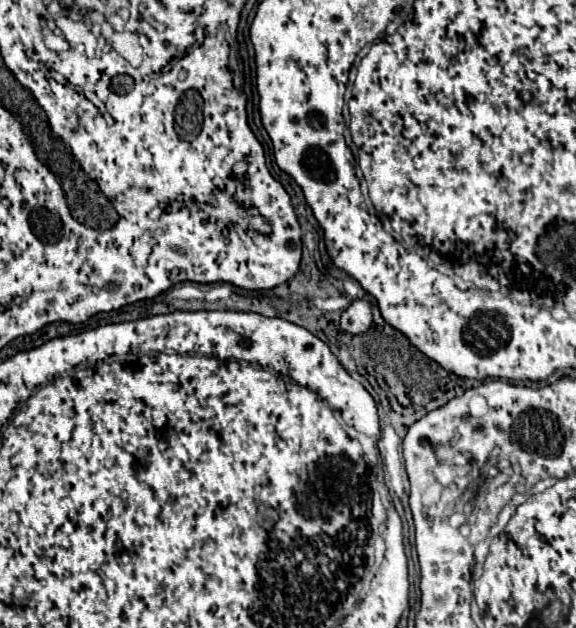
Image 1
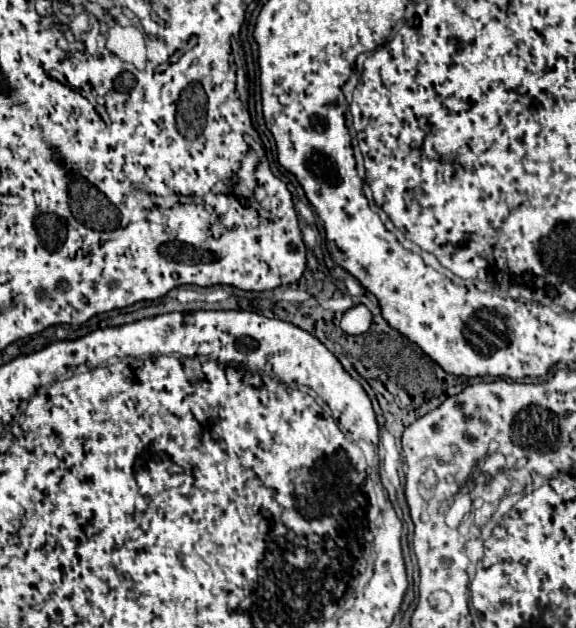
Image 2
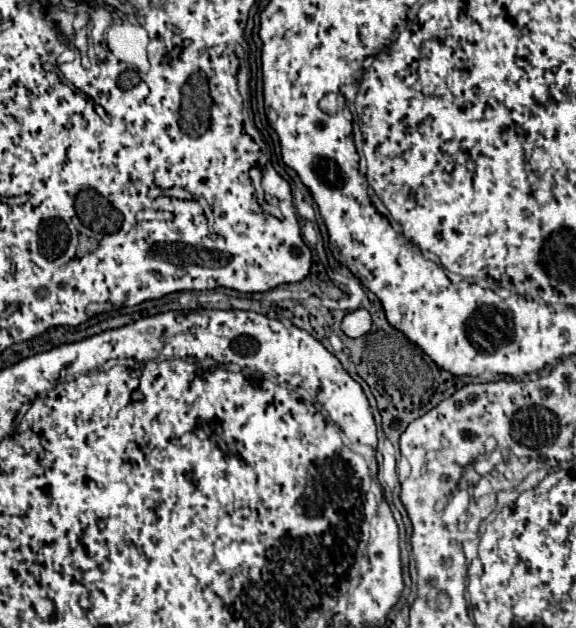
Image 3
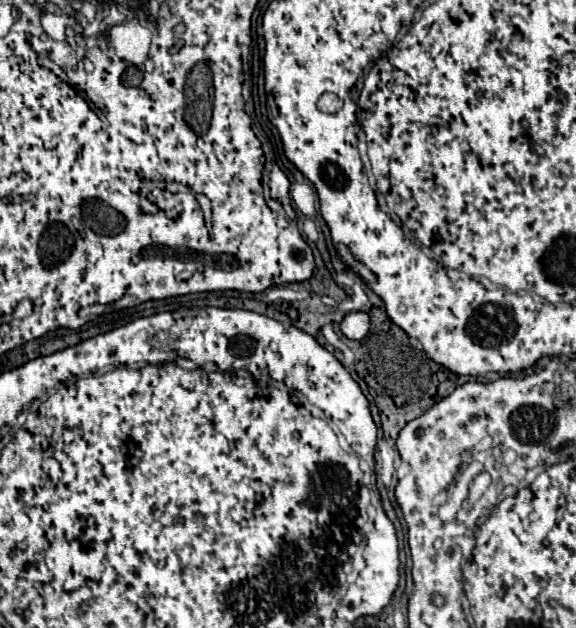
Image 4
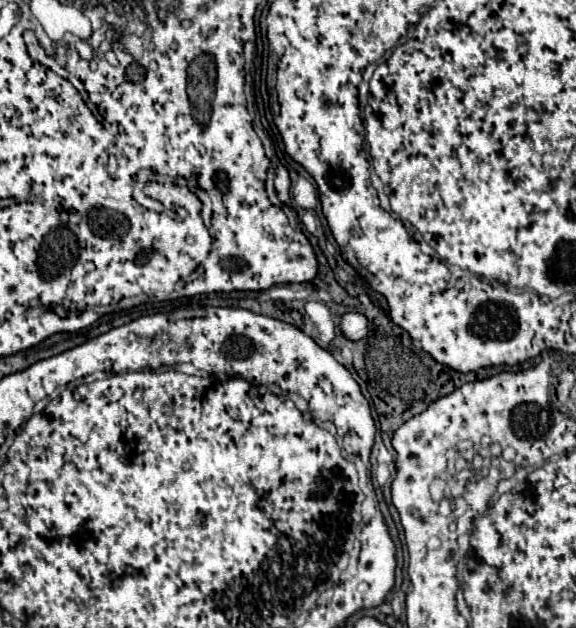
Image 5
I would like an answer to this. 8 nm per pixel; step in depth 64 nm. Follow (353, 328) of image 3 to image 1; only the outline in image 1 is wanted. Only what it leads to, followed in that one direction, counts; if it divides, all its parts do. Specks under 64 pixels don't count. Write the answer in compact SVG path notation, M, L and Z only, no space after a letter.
M354 300L340 318L340 326L342 330L350 332L350 334L362 334L370 328L372 324L372 312L370 312L370 304L366 300Z

